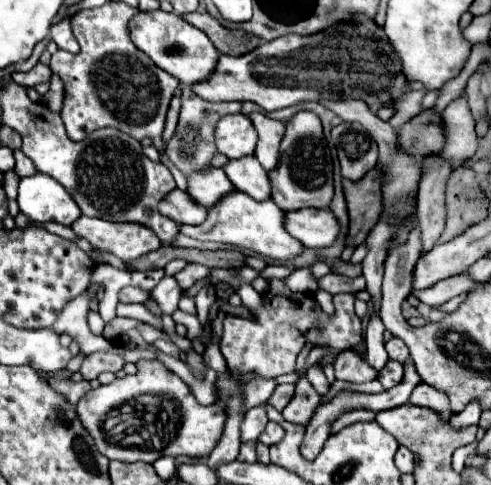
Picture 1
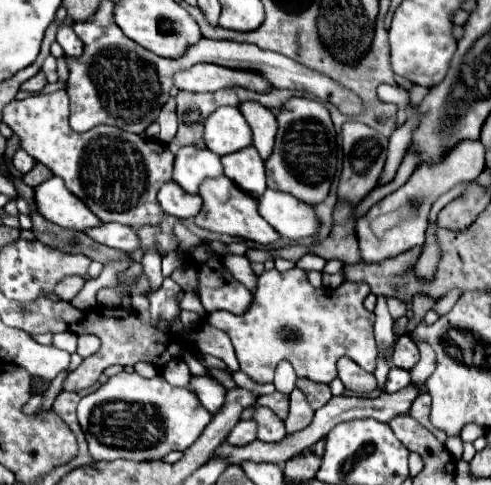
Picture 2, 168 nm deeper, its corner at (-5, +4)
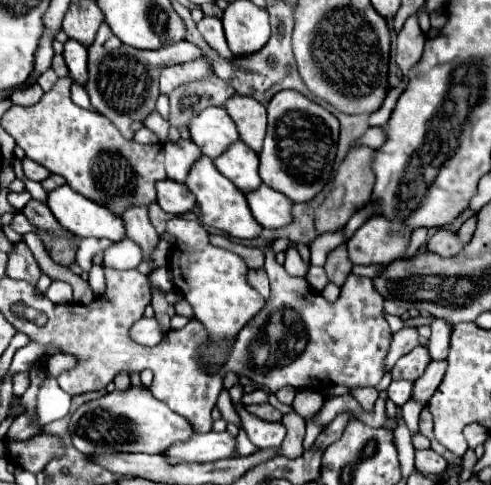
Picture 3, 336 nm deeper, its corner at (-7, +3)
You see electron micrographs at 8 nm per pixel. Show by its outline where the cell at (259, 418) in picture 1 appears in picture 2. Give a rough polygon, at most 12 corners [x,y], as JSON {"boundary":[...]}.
{"boundary":[[241,420],[227,442],[243,446],[257,438],[257,422]]}

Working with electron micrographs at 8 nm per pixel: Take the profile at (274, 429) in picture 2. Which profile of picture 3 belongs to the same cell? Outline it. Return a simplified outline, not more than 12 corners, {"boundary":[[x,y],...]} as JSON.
{"boundary":[[241,403],[235,409],[253,445],[279,447],[283,423],[261,421]]}

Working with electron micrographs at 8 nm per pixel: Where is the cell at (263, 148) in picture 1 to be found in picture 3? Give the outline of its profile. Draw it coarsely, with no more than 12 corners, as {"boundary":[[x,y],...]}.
{"boundary":[[235,93],[225,111],[241,141],[259,153],[267,127],[265,107]]}

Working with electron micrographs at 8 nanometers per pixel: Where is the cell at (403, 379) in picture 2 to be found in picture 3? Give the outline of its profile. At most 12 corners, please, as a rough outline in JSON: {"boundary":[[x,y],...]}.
{"boundary":[[393,381],[387,389],[395,405],[411,399],[411,381]]}

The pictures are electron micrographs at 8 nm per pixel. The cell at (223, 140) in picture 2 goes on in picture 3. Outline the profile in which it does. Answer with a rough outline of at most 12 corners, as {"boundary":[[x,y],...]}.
{"boundary":[[223,107],[189,123],[191,141],[211,159],[239,139]]}

